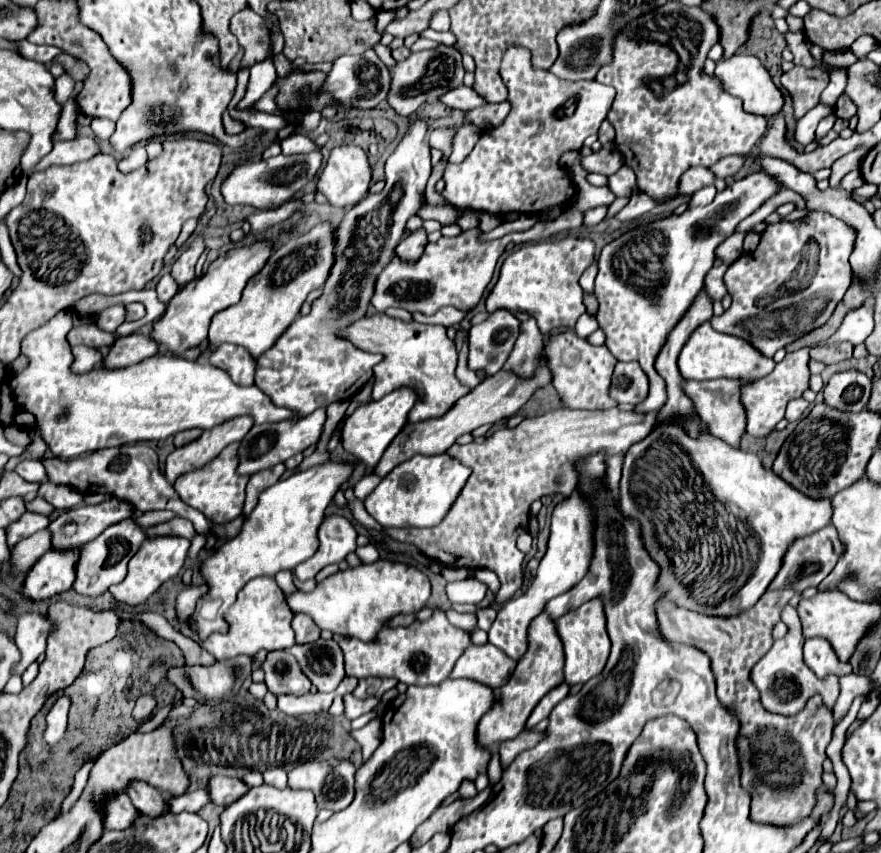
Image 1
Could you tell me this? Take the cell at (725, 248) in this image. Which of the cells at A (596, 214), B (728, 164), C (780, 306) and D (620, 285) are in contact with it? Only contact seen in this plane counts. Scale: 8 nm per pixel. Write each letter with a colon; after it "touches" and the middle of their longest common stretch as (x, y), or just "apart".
A: apart
B: apart
C: touches (736, 259)
D: touches (721, 242)

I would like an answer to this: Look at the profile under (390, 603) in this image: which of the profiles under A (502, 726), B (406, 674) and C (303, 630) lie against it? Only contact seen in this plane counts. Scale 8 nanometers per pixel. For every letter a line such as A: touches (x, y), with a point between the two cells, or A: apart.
A: apart
B: touches (377, 638)
C: touches (311, 617)

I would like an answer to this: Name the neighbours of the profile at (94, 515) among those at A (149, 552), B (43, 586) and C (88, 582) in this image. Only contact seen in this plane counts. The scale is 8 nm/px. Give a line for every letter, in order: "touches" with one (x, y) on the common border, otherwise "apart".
A: apart
B: touches (64, 550)
C: touches (103, 531)

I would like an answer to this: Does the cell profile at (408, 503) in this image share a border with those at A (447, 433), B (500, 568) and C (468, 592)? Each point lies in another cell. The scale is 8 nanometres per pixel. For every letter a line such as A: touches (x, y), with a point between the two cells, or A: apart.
A: touches (412, 457)
B: touches (450, 507)
C: apart

